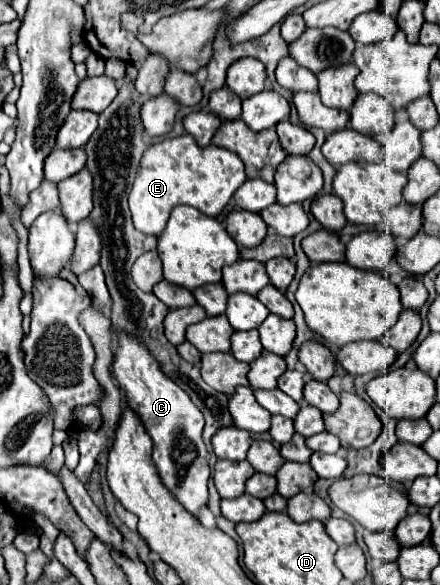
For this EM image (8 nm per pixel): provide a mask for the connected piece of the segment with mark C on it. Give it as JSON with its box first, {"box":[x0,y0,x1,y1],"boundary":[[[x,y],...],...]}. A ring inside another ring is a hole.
{"box":[111,332,207,516],"boundary":[[[127,332],[117,334],[119,346],[111,364],[111,372],[125,392],[129,408],[141,418],[147,434],[153,440],[153,460],[157,464],[163,484],[173,492],[173,496],[197,516],[199,508],[207,504],[207,448],[201,440],[203,414],[191,402],[191,398],[173,380],[161,372],[161,364],[153,360],[153,354],[135,336]]]}

